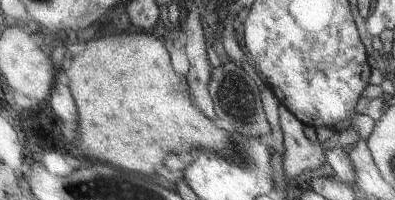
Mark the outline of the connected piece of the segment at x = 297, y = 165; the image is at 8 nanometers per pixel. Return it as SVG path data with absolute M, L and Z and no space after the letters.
M284 104L279 105L279 123L285 128L283 169L287 183L296 181L302 172L308 173L329 164L330 147L318 140L308 140L304 124Z

